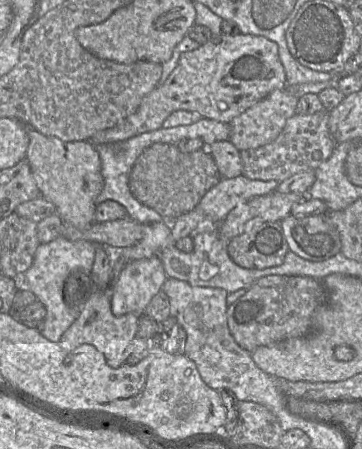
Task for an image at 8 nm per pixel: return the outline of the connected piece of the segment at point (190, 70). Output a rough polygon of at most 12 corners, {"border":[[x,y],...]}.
{"border":[[212,35],[94,146],[178,110],[230,123],[286,86],[274,41]]}

